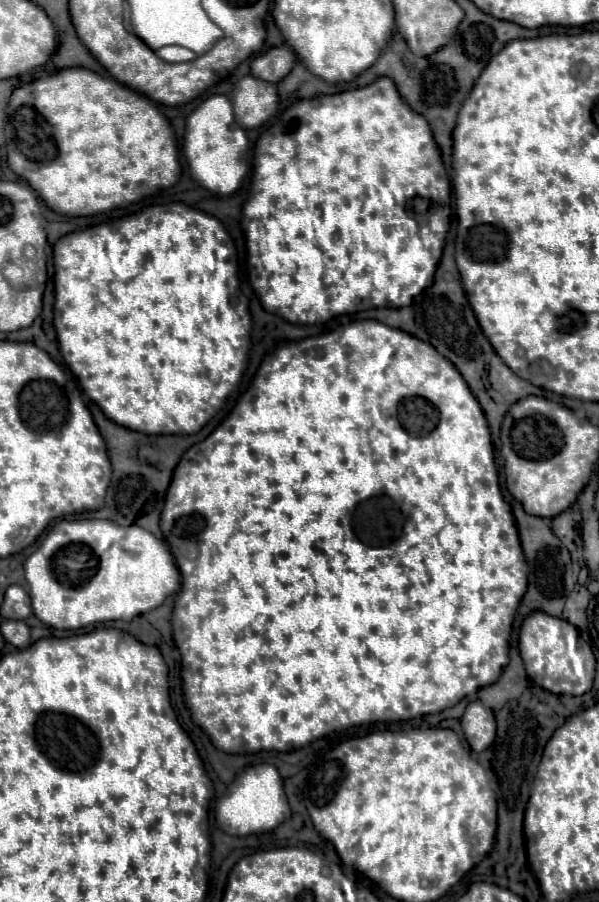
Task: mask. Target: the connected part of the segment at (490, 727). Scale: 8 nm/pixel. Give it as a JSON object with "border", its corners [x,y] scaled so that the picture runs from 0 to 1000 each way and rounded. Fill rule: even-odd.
{"border":[[[786,777],[770,795],[770,806],[776,810],[776,819],[790,833],[806,833],[826,819],[826,795],[823,788],[810,786],[803,777]]]}

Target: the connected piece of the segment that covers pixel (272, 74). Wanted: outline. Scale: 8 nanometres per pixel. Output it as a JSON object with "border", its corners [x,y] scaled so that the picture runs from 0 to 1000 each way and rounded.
{"border":[[[456,52],[442,61],[432,61],[419,68],[419,83],[449,90],[466,92],[472,85],[482,83],[492,70],[492,57],[482,52]]]}

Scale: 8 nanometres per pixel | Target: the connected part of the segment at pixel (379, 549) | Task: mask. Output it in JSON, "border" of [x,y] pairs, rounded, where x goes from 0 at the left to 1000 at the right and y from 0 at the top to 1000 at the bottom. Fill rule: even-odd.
{"border":[[[629,355],[589,356],[583,360],[573,360],[559,367],[533,371],[533,374],[513,374],[513,376],[503,376],[503,378],[479,378],[479,380],[469,380],[459,389],[447,394],[436,402],[432,411],[429,411],[422,431],[416,431],[412,436],[402,439],[389,455],[371,467],[369,476],[359,476],[342,489],[322,493],[306,504],[299,516],[292,518],[289,533],[279,542],[275,562],[272,562],[272,569],[269,569],[269,589],[275,593],[275,600],[285,606],[285,613],[292,618],[292,624],[304,642],[302,654],[292,662],[289,671],[285,693],[289,693],[289,708],[292,708],[292,715],[295,715],[295,720],[302,724],[302,733],[306,733],[302,751],[306,751],[309,779],[319,788],[319,797],[336,808],[342,806],[342,810],[356,819],[359,828],[376,833],[376,835],[486,833],[486,830],[506,828],[519,822],[544,817],[554,812],[583,808],[589,804],[633,800],[653,802],[703,795],[703,793],[713,793],[713,790],[733,790],[743,784],[763,782],[773,773],[800,766],[803,762],[826,757],[833,753],[840,739],[850,733],[850,722],[846,722],[850,713],[846,711],[850,711],[853,704],[856,684],[860,684],[866,673],[866,666],[870,666],[873,657],[880,655],[880,642],[876,642],[880,640],[880,626],[876,626],[876,618],[873,618],[873,609],[870,609],[870,602],[866,602],[866,593],[863,593],[863,583],[856,569],[853,569],[853,562],[840,553],[836,547],[825,509],[825,494],[820,490],[813,465],[810,465],[796,442],[790,440],[780,425],[773,422],[773,418],[766,416],[766,411],[760,409],[760,405],[753,400],[746,400],[723,382],[716,382],[710,378],[699,378],[696,374],[686,374],[683,369],[676,369],[669,365],[656,365],[649,360],[639,360]],[[419,600],[426,600],[426,609],[412,609],[412,604],[419,604]],[[419,613],[432,613],[432,622],[436,622],[432,626],[439,626],[439,633],[432,633],[432,635],[426,633],[426,631],[432,631],[432,626],[426,626],[426,618],[419,618]]]}

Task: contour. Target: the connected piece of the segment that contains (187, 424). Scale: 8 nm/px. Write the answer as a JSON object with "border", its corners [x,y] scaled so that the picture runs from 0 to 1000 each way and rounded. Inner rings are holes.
{"border":[[[306,225],[252,227],[249,232],[235,232],[232,236],[222,236],[182,247],[155,249],[139,256],[115,258],[92,269],[88,280],[119,280],[119,303],[92,303],[90,363],[95,365],[95,376],[102,378],[98,382],[102,394],[115,405],[115,409],[122,411],[122,416],[132,420],[135,429],[142,431],[142,438],[155,442],[162,449],[169,449],[172,458],[185,467],[245,482],[262,482],[262,480],[316,482],[316,480],[329,480],[346,467],[356,465],[362,456],[374,453],[377,442],[397,432],[392,429],[397,429],[402,422],[406,405],[412,400],[412,389],[416,389],[419,356],[416,356],[416,340],[409,336],[412,331],[406,329],[399,320],[399,309],[396,309],[396,278],[379,256],[359,241],[339,234],[319,232]]]}

